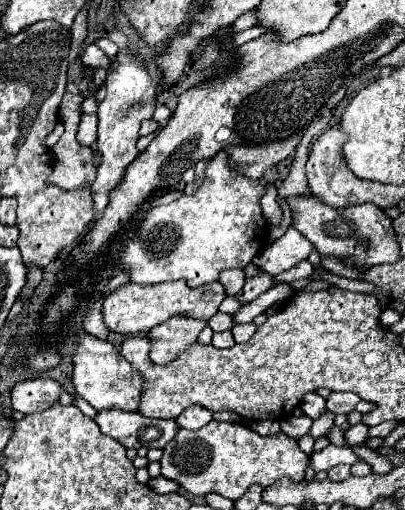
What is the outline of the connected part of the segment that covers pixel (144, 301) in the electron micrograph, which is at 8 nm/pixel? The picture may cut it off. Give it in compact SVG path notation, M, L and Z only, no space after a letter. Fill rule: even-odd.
M170 281L170 283L158 283L158 285L128 283L128 285L118 287L104 299L102 315L104 315L104 323L108 325L110 331L116 331L122 335L148 333L156 325L160 325L176 315L208 321L210 317L214 317L218 313L218 307L226 297L228 297L226 289L220 281L212 281L212 283L206 283L196 289L188 287L186 281Z

